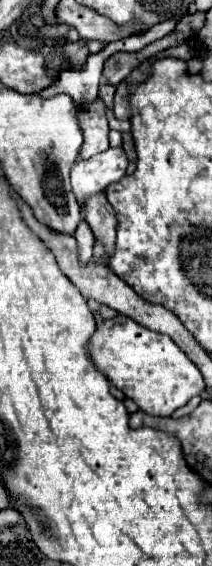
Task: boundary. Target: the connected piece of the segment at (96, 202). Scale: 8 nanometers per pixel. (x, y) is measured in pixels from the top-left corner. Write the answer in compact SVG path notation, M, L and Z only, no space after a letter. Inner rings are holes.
M105 194L89 198L89 202L85 204L85 220L91 226L95 238L109 246L109 250L113 250L117 218L113 214L113 208L109 208L109 204L105 202Z

